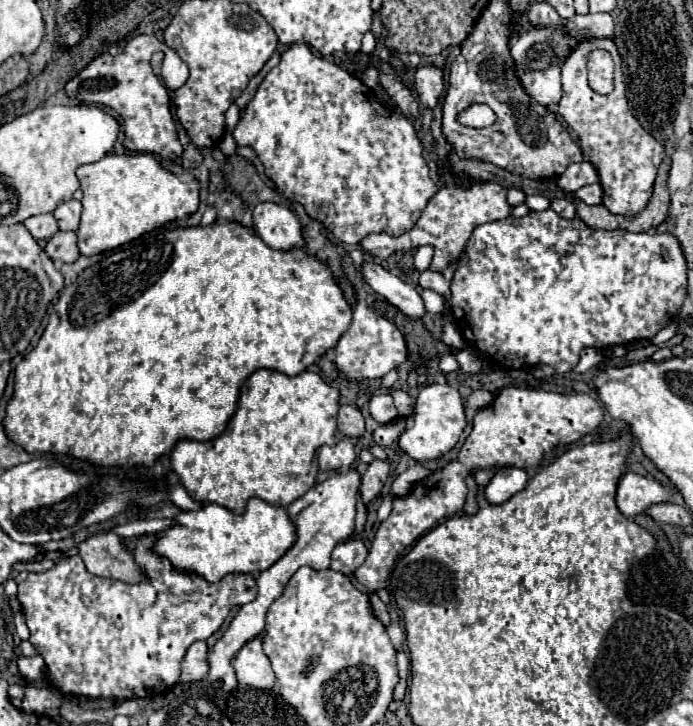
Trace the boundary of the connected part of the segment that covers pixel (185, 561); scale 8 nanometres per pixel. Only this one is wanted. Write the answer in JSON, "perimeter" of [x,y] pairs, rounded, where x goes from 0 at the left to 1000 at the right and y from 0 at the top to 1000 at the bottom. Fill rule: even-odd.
{"perimeter":[[[362,686],[351,708],[336,708],[316,694],[299,694],[284,705],[258,705],[250,725],[224,736],[221,760],[244,769],[247,777],[267,788],[284,791],[299,802],[316,802],[336,788],[377,788],[397,777],[426,747],[426,725],[411,700]]]}

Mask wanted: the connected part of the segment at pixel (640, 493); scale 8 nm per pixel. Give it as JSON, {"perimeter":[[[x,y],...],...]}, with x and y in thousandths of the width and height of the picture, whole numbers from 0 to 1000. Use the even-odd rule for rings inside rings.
{"perimeter":[[[905,647],[890,667],[890,700],[902,711],[919,711],[934,702],[939,694],[951,694],[965,689],[962,675],[945,661],[945,658],[931,658],[922,656],[911,647]]]}

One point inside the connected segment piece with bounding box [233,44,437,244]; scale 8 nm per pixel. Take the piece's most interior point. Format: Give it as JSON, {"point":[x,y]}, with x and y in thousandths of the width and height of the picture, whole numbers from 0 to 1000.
{"point":[466,190]}

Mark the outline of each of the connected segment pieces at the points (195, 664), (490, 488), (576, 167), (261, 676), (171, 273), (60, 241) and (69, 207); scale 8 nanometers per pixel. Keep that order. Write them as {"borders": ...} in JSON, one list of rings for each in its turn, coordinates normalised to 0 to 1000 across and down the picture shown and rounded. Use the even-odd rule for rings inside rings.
{"borders":[[[[278,884],[270,893],[270,901],[261,912],[261,928],[258,928],[258,942],[270,942],[270,939],[284,939],[287,934],[293,934],[293,928],[299,928],[299,884]]],[[[723,645],[714,658],[703,667],[700,683],[709,694],[723,694],[734,689],[740,680],[755,675],[760,669],[763,653],[749,645]]],[[[841,220],[833,226],[824,226],[815,237],[815,242],[810,245],[810,259],[812,264],[833,264],[841,256],[859,253],[864,249],[861,234],[853,229],[853,223]]],[[[377,879],[359,882],[336,906],[336,917],[348,945],[391,950],[397,942],[397,928],[385,912],[385,904],[380,901]]],[[[316,303],[299,314],[290,311],[253,314],[253,317],[229,314],[224,320],[215,320],[212,325],[203,325],[195,333],[169,342],[169,347],[149,350],[146,358],[128,366],[111,383],[108,391],[97,394],[88,402],[85,416],[79,419],[79,427],[71,438],[71,446],[59,468],[53,471],[48,485],[33,490],[33,496],[22,507],[19,545],[10,554],[10,565],[4,576],[10,603],[39,623],[120,631],[123,636],[137,642],[189,645],[206,639],[209,645],[215,645],[224,639],[229,628],[235,628],[241,620],[250,620],[250,614],[258,606],[267,603],[304,606],[316,601],[325,592],[328,581],[333,579],[333,570],[339,567],[348,529],[368,510],[388,507],[388,510],[408,512],[414,518],[429,518],[437,510],[443,510],[457,493],[463,493],[475,479],[486,474],[495,455],[501,455],[501,449],[506,446],[506,433],[509,430],[498,416],[492,397],[481,386],[478,372],[469,364],[463,364],[457,355],[443,353],[440,344],[417,344],[417,347],[394,344],[354,311],[328,303]]],[[[82,320],[68,331],[65,347],[74,358],[88,361],[108,361],[114,355],[111,342],[111,322],[108,320]]],[[[100,275],[100,278],[91,278],[79,287],[76,292],[82,309],[85,309],[85,317],[111,317],[114,311],[114,298],[117,298],[117,278],[114,275]]]]}

